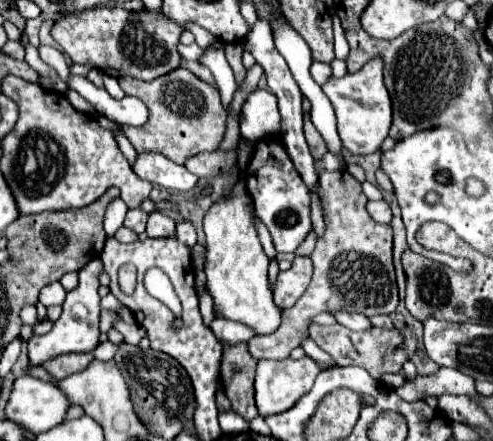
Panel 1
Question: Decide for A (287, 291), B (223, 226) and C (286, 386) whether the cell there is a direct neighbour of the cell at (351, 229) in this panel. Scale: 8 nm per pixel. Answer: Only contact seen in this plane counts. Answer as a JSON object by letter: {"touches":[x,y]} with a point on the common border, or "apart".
{"A":{"touches":[305,288]},"B":{"touches":[275,330]},"C":{"touches":[273,359]}}

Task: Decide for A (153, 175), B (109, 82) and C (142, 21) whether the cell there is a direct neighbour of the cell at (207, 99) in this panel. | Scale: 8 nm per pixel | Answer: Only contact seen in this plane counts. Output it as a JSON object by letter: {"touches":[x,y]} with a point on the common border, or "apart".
{"A":{"touches":[163,155]},"B":{"touches":[121,87]},"C":{"touches":[148,80]}}

